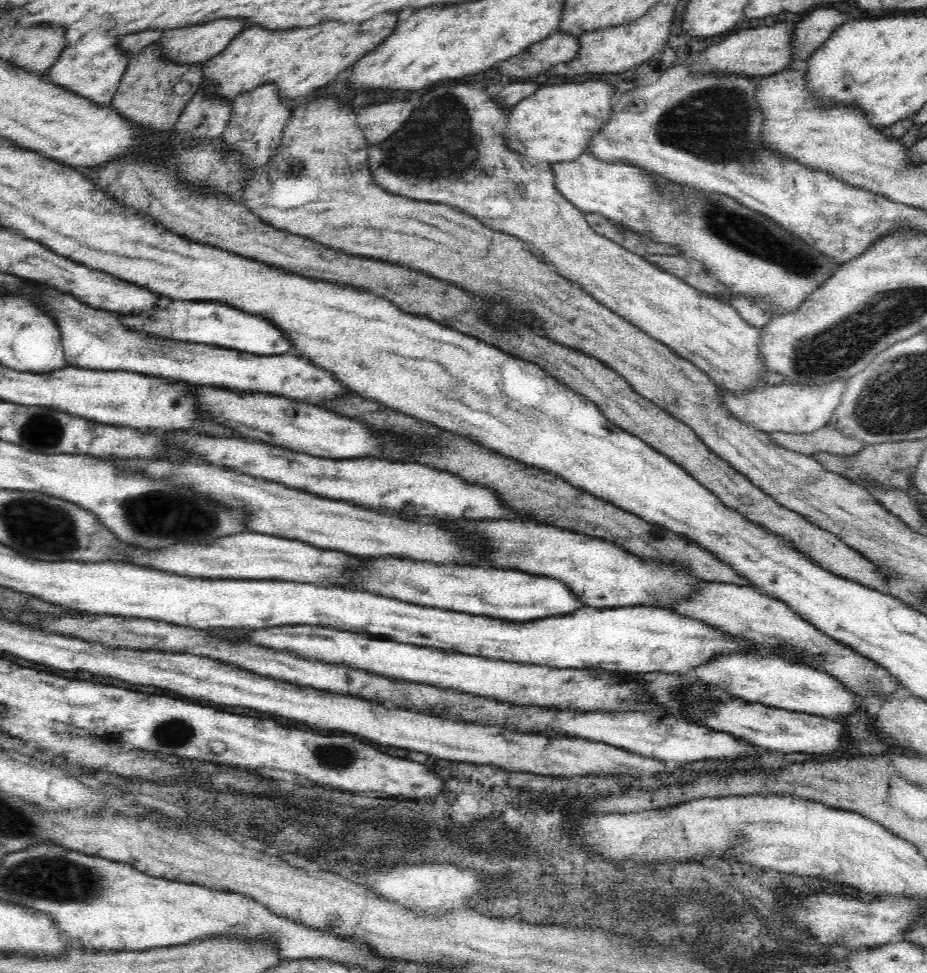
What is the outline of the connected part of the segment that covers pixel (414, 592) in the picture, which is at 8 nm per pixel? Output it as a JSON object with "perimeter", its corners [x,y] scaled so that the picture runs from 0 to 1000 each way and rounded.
{"perimeter":[[[416,571],[384,572],[384,582],[373,584],[374,604],[399,607],[422,616],[450,621],[453,624],[524,633],[550,639],[585,637],[593,633],[608,633],[630,625],[615,605],[599,594],[576,591],[558,585],[535,585],[529,582],[488,582],[446,573]]]}

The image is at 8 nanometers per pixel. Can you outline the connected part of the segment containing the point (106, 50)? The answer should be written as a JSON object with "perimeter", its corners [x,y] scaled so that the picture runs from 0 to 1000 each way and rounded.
{"perimeter":[[[97,33],[97,37],[88,37],[80,49],[71,49],[47,80],[59,89],[84,98],[102,109],[119,110],[137,71],[138,62],[140,60],[128,51],[127,41],[119,41],[119,37],[101,37],[101,33]]]}

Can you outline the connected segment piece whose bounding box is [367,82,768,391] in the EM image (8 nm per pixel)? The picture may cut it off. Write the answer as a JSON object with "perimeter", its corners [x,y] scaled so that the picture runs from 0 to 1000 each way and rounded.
{"perimeter":[[[488,84],[483,88],[472,86],[468,92],[460,95],[453,109],[447,111],[427,138],[412,148],[398,152],[396,171],[403,188],[429,202],[490,213],[537,238],[557,243],[571,261],[588,267],[589,271],[598,274],[598,280],[624,291],[646,312],[661,318],[667,325],[726,359],[731,366],[759,381],[773,398],[802,402],[818,396],[828,396],[820,390],[823,382],[827,381],[819,370],[817,360],[820,338],[809,335],[784,310],[768,307],[730,284],[643,239],[630,225],[631,219],[599,195],[598,178],[593,170],[574,168],[546,155],[540,142],[536,140],[536,134],[543,131],[545,115],[549,111],[537,108],[532,99],[516,84]]]}

